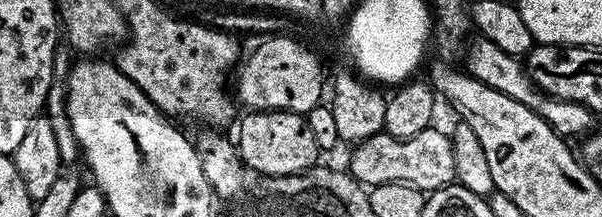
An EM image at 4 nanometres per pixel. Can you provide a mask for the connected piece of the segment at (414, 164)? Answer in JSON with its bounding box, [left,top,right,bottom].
[347,127,456,191]

